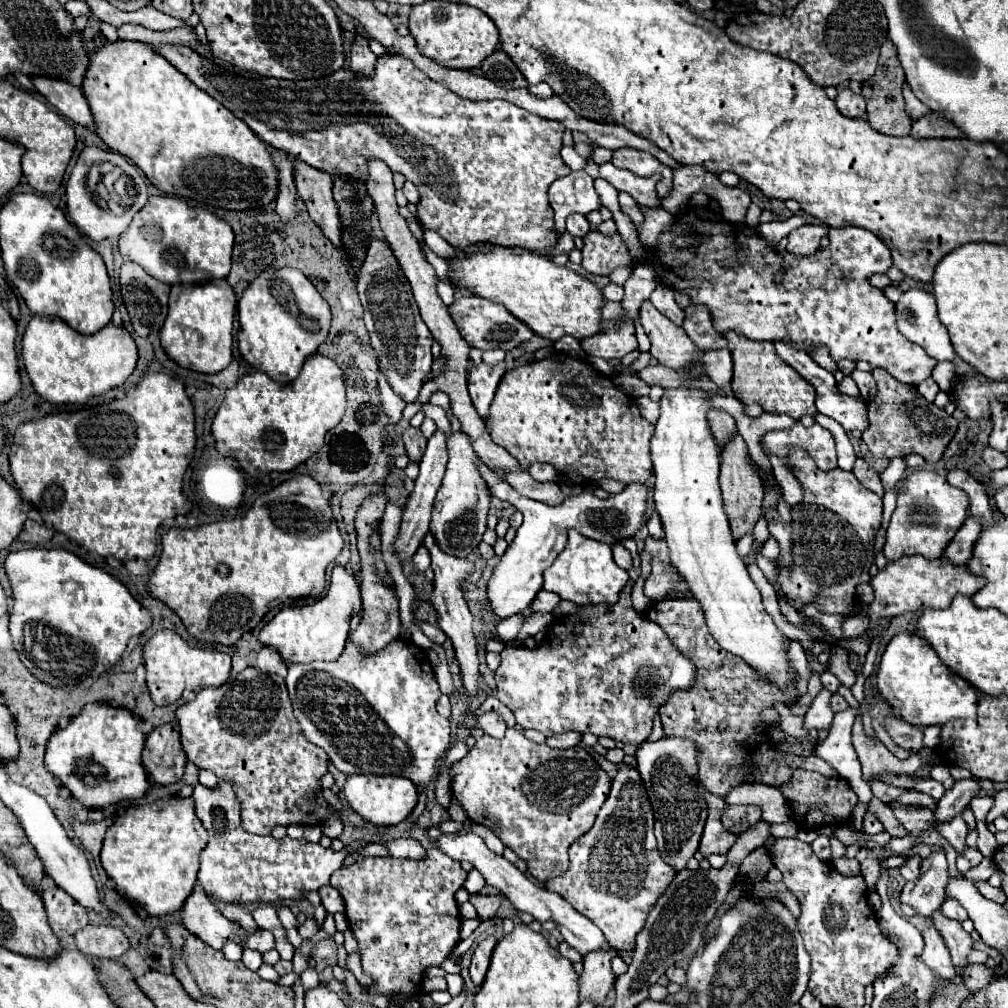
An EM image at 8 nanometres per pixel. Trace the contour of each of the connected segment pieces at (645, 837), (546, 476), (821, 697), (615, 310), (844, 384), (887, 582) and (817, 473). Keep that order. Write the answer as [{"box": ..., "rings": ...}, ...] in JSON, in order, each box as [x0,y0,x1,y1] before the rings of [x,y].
[{"box":[545,765,675,951],"rings":[[[619,765],[619,773],[611,783],[611,793],[595,825],[569,847],[569,859],[569,871],[549,879],[545,887],[565,897],[575,911],[597,923],[611,947],[633,951],[635,937],[643,929],[649,909],[675,877],[675,871],[657,853],[653,809],[635,767]]]},{"box":[529,463,557,481],"rings":[[[533,463],[529,467],[529,473],[535,481],[555,481],[557,479],[557,471],[547,463]]]},{"box":[805,689,833,731],"rings":[[[823,689],[811,703],[807,715],[805,715],[805,727],[811,731],[811,729],[829,729],[831,725],[831,719],[833,719],[833,711],[829,707],[829,699],[831,699],[831,691],[829,689]]]},{"box":[581,301,637,359],"rings":[[[605,301],[603,305],[603,329],[581,341],[587,355],[603,359],[621,359],[637,349],[633,319],[625,313],[617,301]]]},{"box":[837,377,861,397],"rings":[[[845,377],[837,387],[839,387],[841,393],[845,393],[845,395],[849,395],[849,397],[861,397],[861,395],[859,395],[859,389],[857,389],[857,383],[855,383],[851,377]]]},{"box":[869,555,985,623],"rings":[[[921,555],[913,557],[901,557],[897,563],[889,563],[883,571],[879,571],[871,585],[875,589],[875,599],[869,605],[869,619],[877,623],[881,617],[891,619],[901,613],[915,613],[925,609],[947,609],[955,595],[967,595],[971,597],[977,589],[985,585],[985,577],[971,575],[965,565],[953,565],[949,561],[941,559],[925,559]]]},{"box":[777,449,883,613],"rings":[[[789,449],[789,467],[791,473],[803,487],[801,503],[791,507],[791,525],[793,525],[793,561],[781,569],[777,567],[777,585],[793,609],[801,609],[801,605],[809,605],[809,601],[817,601],[825,613],[845,613],[849,605],[857,603],[855,587],[861,583],[869,583],[869,569],[873,565],[873,541],[875,533],[881,527],[883,503],[873,491],[865,489],[851,471],[833,469],[821,471],[815,461],[803,449]]]}]

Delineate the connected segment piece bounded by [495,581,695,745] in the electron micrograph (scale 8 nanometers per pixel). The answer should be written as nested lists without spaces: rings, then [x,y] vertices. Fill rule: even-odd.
[[[629,581],[615,605],[585,605],[573,615],[557,617],[535,649],[505,647],[501,651],[501,665],[495,671],[495,697],[513,711],[517,725],[541,731],[545,737],[577,731],[605,735],[629,745],[641,745],[649,739],[653,717],[665,705],[669,693],[685,691],[695,683],[695,665],[669,643],[667,633],[657,623],[633,609],[631,587],[633,583]]]

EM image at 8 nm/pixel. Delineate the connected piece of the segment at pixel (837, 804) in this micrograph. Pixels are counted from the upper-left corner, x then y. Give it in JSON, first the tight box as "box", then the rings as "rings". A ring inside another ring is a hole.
{"box":[781,769,857,829],"rings":[[[797,769],[793,773],[793,779],[785,785],[781,785],[781,793],[789,803],[793,803],[793,811],[797,815],[797,821],[807,829],[817,829],[821,825],[843,825],[857,805],[857,795],[849,787],[845,779],[823,779],[819,773]]]}

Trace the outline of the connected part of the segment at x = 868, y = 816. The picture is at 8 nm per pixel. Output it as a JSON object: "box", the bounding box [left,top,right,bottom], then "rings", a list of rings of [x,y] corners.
{"box":[863,813,883,835],"rings":[[[865,813],[865,817],[863,817],[863,831],[867,833],[867,835],[875,835],[875,833],[881,833],[883,831],[883,825],[881,825],[881,821],[877,819],[877,815],[875,813]]]}

